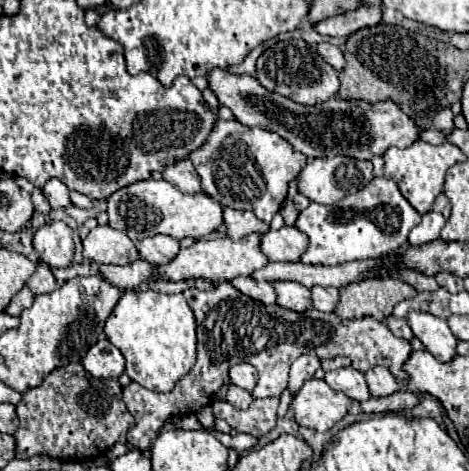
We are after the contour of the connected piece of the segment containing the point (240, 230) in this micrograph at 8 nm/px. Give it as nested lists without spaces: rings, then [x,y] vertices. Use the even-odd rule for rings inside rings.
[[[226,208],[224,210],[224,222],[228,226],[228,238],[230,240],[238,240],[246,234],[266,234],[270,230],[270,226],[262,220],[258,220],[252,212],[246,210],[232,210]]]

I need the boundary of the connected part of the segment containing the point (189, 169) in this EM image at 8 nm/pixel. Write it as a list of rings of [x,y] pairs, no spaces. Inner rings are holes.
[[[180,158],[162,170],[164,180],[176,186],[180,192],[200,192],[200,178],[188,158]]]

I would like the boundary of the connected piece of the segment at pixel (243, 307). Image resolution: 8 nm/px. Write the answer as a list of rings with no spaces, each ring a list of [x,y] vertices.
[[[222,282],[218,284],[214,290],[184,290],[184,296],[190,304],[190,308],[194,310],[194,316],[196,316],[196,334],[198,334],[198,360],[194,364],[194,368],[176,384],[176,388],[168,394],[160,394],[160,392],[152,392],[136,382],[130,382],[126,388],[124,388],[124,402],[126,402],[126,408],[130,410],[130,414],[134,416],[136,424],[128,430],[128,442],[132,446],[136,446],[138,450],[150,450],[152,444],[154,444],[154,438],[158,436],[160,428],[170,420],[170,416],[174,414],[192,414],[192,412],[198,412],[202,406],[210,404],[212,402],[212,396],[216,394],[216,390],[228,382],[228,368],[238,364],[238,362],[248,362],[252,366],[256,366],[258,374],[260,374],[260,384],[256,384],[252,396],[254,398],[268,398],[268,396],[280,396],[282,390],[288,386],[288,372],[290,372],[290,366],[292,362],[300,356],[300,354],[314,354],[318,358],[334,358],[334,356],[348,356],[352,360],[352,368],[360,370],[360,372],[366,372],[368,368],[372,366],[386,366],[396,378],[404,380],[406,374],[402,372],[402,364],[404,360],[410,356],[410,344],[408,340],[404,338],[396,338],[388,328],[386,324],[382,324],[380,320],[376,318],[360,318],[360,320],[342,320],[338,318],[336,314],[324,314],[324,312],[318,312],[314,308],[310,310],[304,310],[304,312],[292,312],[292,310],[286,310],[278,304],[262,304],[262,302],[256,302],[248,296],[244,296],[242,292],[238,292],[230,282]]]

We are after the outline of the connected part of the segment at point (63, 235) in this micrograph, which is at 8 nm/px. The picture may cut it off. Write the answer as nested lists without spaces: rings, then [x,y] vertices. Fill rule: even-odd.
[[[64,222],[44,224],[34,232],[34,250],[52,268],[68,268],[74,254],[72,230]]]

